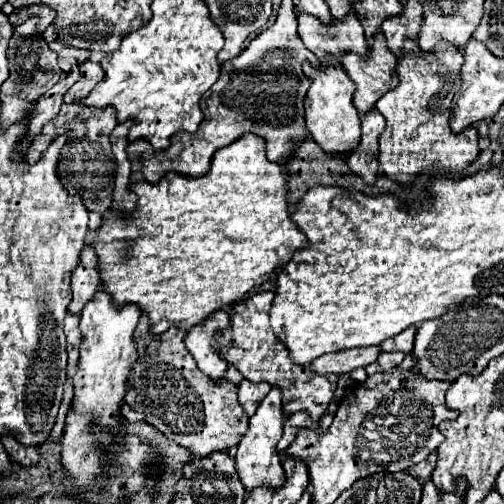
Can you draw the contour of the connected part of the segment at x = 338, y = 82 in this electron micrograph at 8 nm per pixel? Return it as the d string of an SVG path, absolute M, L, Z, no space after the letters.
M337 60L331 66L321 66L319 70L305 64L305 76L311 80L311 88L305 100L305 120L311 138L327 152L347 156L361 140L361 120L353 106L353 80L345 74Z

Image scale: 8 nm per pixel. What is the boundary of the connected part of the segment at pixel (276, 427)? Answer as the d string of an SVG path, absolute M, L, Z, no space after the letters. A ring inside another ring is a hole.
M273 388L257 406L257 412L251 416L249 420L249 430L245 432L245 436L239 442L237 454L235 454L235 466L237 466L237 474L241 478L241 484L245 486L245 492L251 492L253 488L259 486L267 486L271 490L277 490L283 486L283 466L279 460L279 452L277 452L277 442L283 434L283 422L285 422L285 414L281 408L281 390Z

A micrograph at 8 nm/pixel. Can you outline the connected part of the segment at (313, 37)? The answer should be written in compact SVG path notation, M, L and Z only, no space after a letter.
M297 12L299 20L299 36L305 42L305 46L321 60L321 58L337 58L341 60L343 54L369 54L367 40L363 36L363 26L355 14L349 14L349 18L335 20L331 26L323 26L313 18L311 14Z

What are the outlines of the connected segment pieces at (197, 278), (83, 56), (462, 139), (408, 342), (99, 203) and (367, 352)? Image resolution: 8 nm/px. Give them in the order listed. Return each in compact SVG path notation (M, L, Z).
M243 134L239 140L235 140L233 144L219 148L213 154L211 160L211 170L205 176L199 178L187 178L187 176L179 176L179 174L165 174L157 184L151 184L147 181L139 181L133 183L133 192L137 194L137 210L133 210L133 214L121 214L113 208L109 208L103 214L103 222L101 226L95 230L95 238L91 242L87 242L95 254L97 254L97 272L101 274L101 282L105 292L109 292L109 296L113 298L113 304L117 304L117 308L127 306L127 304L137 304L139 310L143 314L149 316L149 330L151 334L159 336L165 330L169 330L171 326L181 328L181 330L189 330L191 326L203 322L209 314L235 304L237 300L241 300L249 290L261 286L263 282L267 282L271 278L271 274L275 270L279 270L281 266L285 266L291 256L295 254L295 250L299 250L301 246L307 244L305 236L299 232L299 228L295 226L295 222L289 218L289 204L287 204L287 180L289 176L285 176L283 166L269 162L265 156L265 140L261 136L255 134Z
M53 40L53 42L49 44L49 48L51 48L53 52L57 52L57 56L59 56L59 68L61 68L61 72L65 72L65 74L69 74L69 70L71 70L75 64L83 64L83 62L89 58L89 54L91 54L91 52L87 52L87 50L69 48L69 46L65 46L65 44L59 42L59 40Z
M407 40L403 48L403 58L397 62L397 76L399 86L389 90L377 102L377 110L383 114L387 126L379 138L379 164L385 176L419 176L429 172L463 172L479 154L479 134L477 130L465 128L461 134L453 134L449 128L449 114L451 114L451 100L461 88L461 66L463 66L463 52L451 44L439 44L439 48L431 54L421 52L417 42Z
M409 328L409 330L403 330L401 334L385 340L381 344L381 350L383 352L395 352L395 350L401 350L401 352L411 352L413 350L413 340L415 340L415 332L417 328Z
M87 60L81 66L81 80L67 92L61 112L51 122L47 122L43 126L43 130L31 142L35 145L45 145L46 150L49 142L53 142L53 138L57 138L61 134L69 134L69 142L61 150L61 158L57 164L57 172L61 174L61 184L65 184L65 190L69 190L69 194L81 196L85 206L91 208L91 212L99 212L99 214L103 214L109 208L111 192L115 186L117 166L113 162L109 136L111 136L113 128L117 126L117 120L115 120L113 108L109 108L109 110L107 108L103 108L103 110L87 108L87 106L81 106L79 100L85 98L85 94L89 94L89 90L93 90L93 86L101 78L103 78L103 70L99 68L99 64L93 64Z
M367 346L361 350L343 350L343 352L325 354L313 360L309 368L317 374L347 374L353 368L359 368L359 366L365 368L367 364L375 362L377 354L379 354L377 346Z

